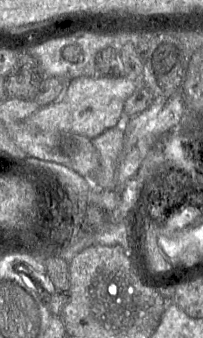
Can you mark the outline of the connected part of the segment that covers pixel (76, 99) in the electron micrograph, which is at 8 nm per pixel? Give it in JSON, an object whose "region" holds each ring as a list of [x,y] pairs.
{"region":[[[123,76],[77,77],[70,81],[66,95],[62,100],[40,107],[40,109],[33,113],[28,120],[23,122],[30,124],[32,127],[40,131],[68,131],[85,136],[92,140],[106,130],[117,126],[119,119],[124,112],[126,100],[137,90],[140,85],[140,82],[136,82]]]}

